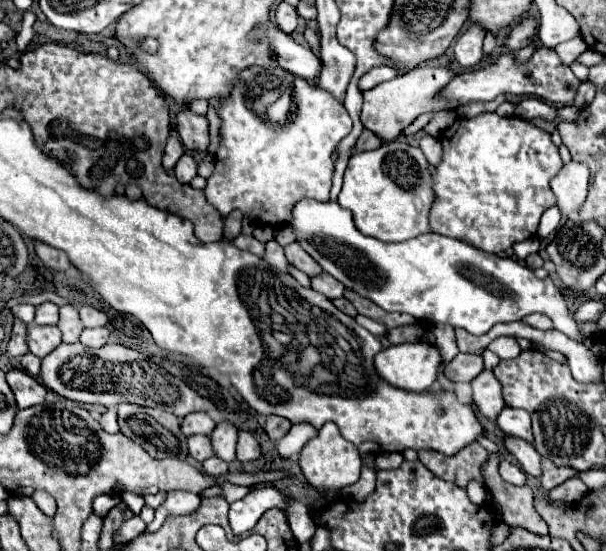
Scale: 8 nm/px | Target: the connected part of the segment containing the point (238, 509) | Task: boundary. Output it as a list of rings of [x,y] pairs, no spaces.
[[[271,485],[251,487],[243,499],[231,503],[229,507],[229,523],[233,533],[241,535],[243,531],[249,531],[259,521],[259,517],[271,507],[285,509],[283,501],[285,495]]]

